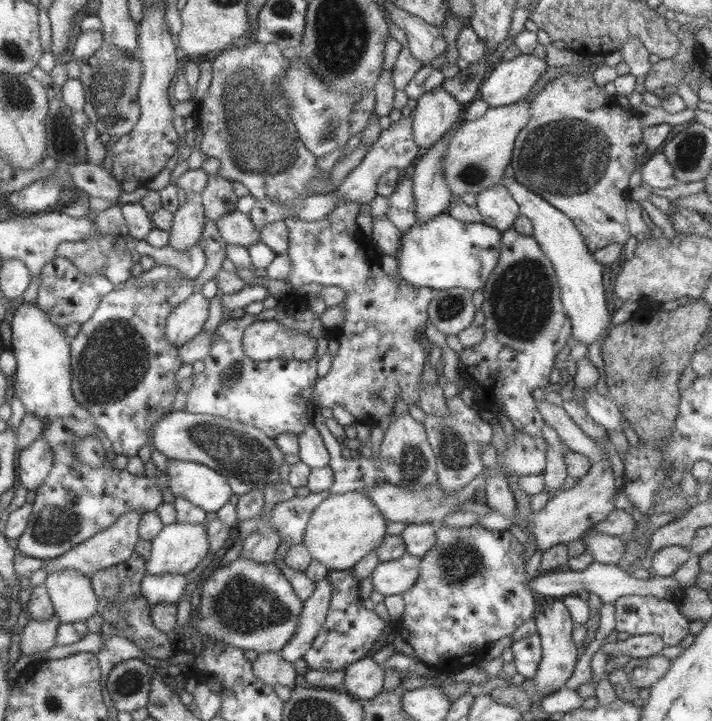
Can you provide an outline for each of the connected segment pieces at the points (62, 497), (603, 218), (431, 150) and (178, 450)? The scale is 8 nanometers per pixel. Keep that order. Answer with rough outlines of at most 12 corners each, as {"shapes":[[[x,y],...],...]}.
{"shapes":[[[53,419],[53,452],[17,550],[52,559],[125,512],[155,510],[153,478],[90,468]],[[591,73],[529,101],[510,165],[590,252],[630,233],[643,126]],[[449,129],[417,160],[411,174],[419,222],[445,212],[454,200],[441,155]],[[170,412],[151,448],[225,475],[232,494],[278,486],[283,453],[259,429]]]}

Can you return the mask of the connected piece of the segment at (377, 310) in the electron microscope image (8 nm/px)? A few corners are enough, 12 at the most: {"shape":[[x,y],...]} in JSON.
{"shape":[[341,204],[283,218],[287,281],[346,293],[315,408],[356,422],[399,397],[444,416],[420,376],[434,290],[390,278]]}

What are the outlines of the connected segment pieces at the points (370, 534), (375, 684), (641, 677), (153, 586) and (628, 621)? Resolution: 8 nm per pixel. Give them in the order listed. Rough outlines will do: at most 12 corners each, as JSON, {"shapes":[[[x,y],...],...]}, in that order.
{"shapes":[[[361,491],[329,494],[302,544],[328,570],[353,568],[386,537]],[[368,655],[345,667],[341,689],[365,701],[385,683]],[[656,654],[630,658],[629,682],[649,688],[669,669],[671,659]],[[145,574],[147,604],[177,604],[188,580],[181,574]],[[620,596],[614,629],[678,646],[689,620],[675,599]]]}

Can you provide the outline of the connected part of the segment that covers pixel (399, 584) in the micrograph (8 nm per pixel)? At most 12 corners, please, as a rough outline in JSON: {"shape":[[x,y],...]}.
{"shape":[[403,553],[377,563],[368,576],[373,592],[408,591],[419,558]]}

